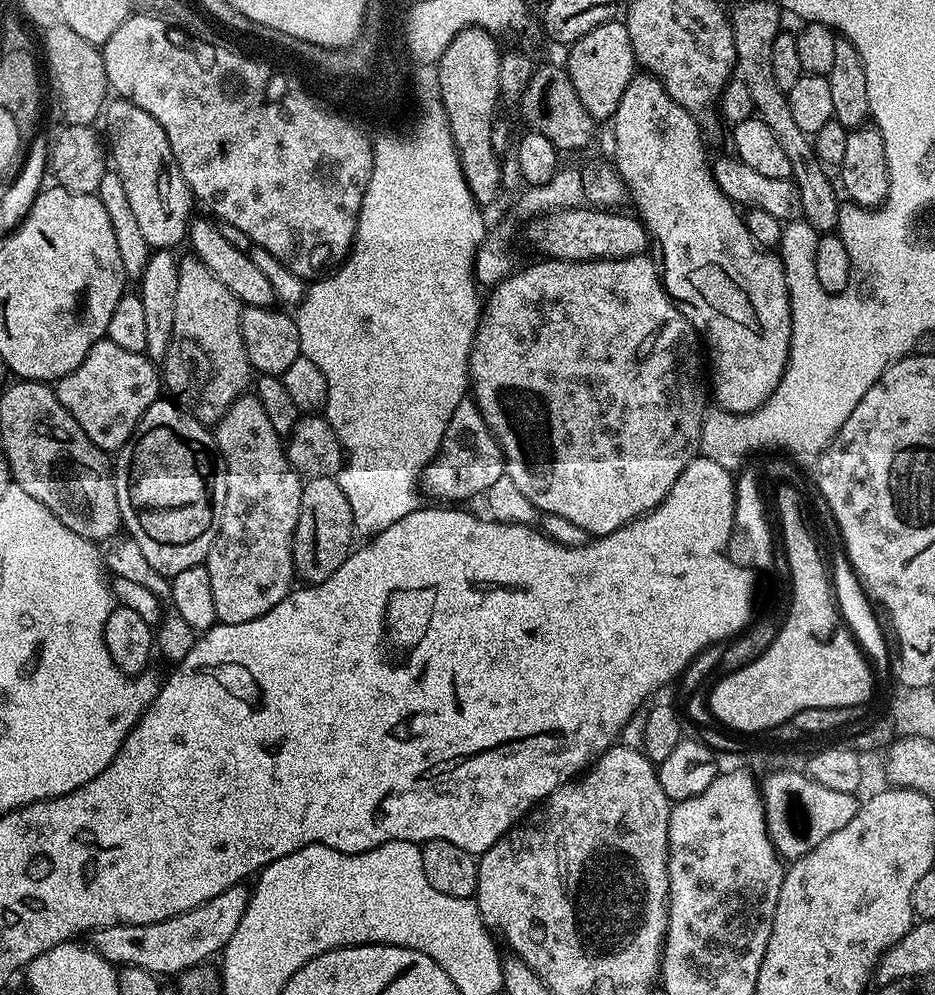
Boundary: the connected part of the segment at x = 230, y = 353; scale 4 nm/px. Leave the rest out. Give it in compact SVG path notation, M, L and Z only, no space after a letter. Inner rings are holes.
M191 254L185 256L179 261L174 330L162 361L162 384L167 395L199 424L215 426L250 384L250 365L240 329L242 305L202 261Z

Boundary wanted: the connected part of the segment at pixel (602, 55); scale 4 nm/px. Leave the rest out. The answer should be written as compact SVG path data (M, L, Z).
M620 18L608 20L590 30L590 34L575 40L567 52L566 71L582 106L592 115L593 121L611 121L612 115L618 110L618 102L622 102L626 86L630 86L633 76L638 72L627 23Z

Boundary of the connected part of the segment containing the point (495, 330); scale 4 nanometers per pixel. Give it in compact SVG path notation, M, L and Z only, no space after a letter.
M647 255L627 256L621 260L540 258L537 259L537 264L532 264L521 272L520 269L513 271L512 275L505 276L489 291L492 293L489 294L488 301L487 298L483 301L480 324L472 339L472 352L468 355L470 392L486 426L500 443L504 455L504 471L510 482L514 482L514 486L518 486L518 490L522 490L522 494L530 498L537 513L545 517L558 514L581 527L592 538L610 534L647 512L653 512L662 498L670 494L670 486L678 482L678 474L686 470L688 463L696 459L700 451L702 422L710 404L710 396L706 391L706 372L705 369L704 372L700 369L702 344L698 333L665 292L657 261L648 259Z

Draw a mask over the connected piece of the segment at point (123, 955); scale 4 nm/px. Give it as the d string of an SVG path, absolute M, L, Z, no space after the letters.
M241 882L222 890L222 894L214 894L214 898L202 902L202 906L194 906L194 910L186 910L162 922L115 924L109 928L97 928L91 933L90 947L113 966L144 968L160 978L175 977L208 962L215 952L216 955L223 953L226 942L234 938L238 922L242 922L242 914L246 914L249 895L249 885Z

